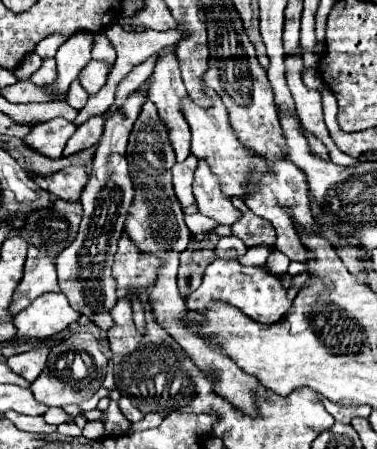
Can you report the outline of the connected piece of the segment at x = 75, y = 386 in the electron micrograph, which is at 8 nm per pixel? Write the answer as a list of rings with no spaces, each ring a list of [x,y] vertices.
[[[45,368],[41,372],[41,376],[31,384],[31,392],[33,392],[35,400],[41,404],[47,404],[47,406],[81,404],[89,396],[93,396],[93,392],[97,390],[95,386],[99,384],[97,380],[93,380],[93,386],[87,384],[87,380],[75,380],[75,382],[67,380],[69,384],[67,382],[61,384],[59,380],[51,380],[49,376],[51,376],[51,372],[49,372],[49,368]]]

